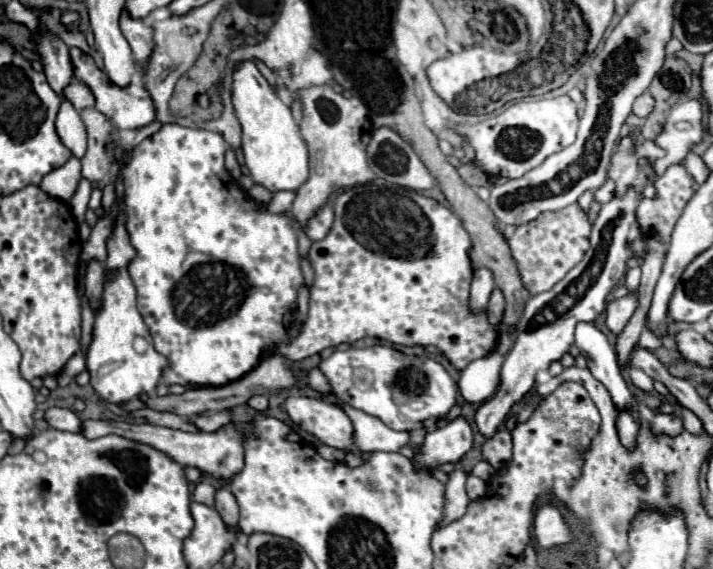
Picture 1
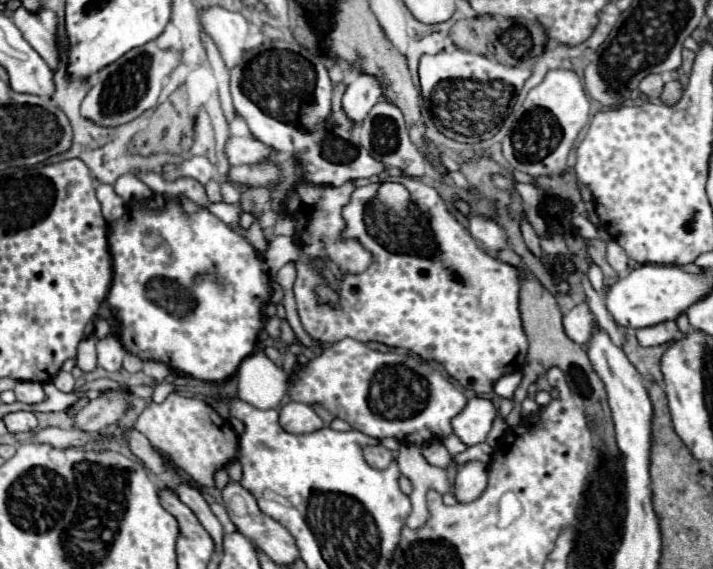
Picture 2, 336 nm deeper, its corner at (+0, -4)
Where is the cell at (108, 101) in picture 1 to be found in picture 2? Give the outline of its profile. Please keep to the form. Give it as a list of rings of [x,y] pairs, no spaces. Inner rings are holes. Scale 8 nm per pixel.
[[[17,8],[13,12],[13,22],[23,32],[23,38],[41,54],[51,70],[59,68],[59,42],[57,42],[57,16],[51,10],[41,10],[37,14]]]

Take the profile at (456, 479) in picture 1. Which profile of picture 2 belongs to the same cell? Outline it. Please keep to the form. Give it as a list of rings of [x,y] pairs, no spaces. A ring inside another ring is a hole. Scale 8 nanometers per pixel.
[[[401,444],[397,464],[403,476],[407,476],[413,484],[411,504],[413,510],[407,518],[407,526],[411,530],[421,528],[429,520],[429,506],[427,506],[427,490],[437,490],[439,494],[451,492],[451,482],[447,480],[447,472],[435,466],[429,466],[425,460],[419,460],[419,446]]]

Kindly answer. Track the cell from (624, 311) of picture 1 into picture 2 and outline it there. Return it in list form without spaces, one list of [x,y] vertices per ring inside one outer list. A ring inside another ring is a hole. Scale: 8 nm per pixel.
[[[587,300],[577,304],[569,312],[565,312],[565,316],[563,316],[563,326],[565,326],[567,336],[581,346],[585,346],[589,342],[589,338],[593,336],[595,324],[597,322],[595,322],[595,316],[593,316]]]

